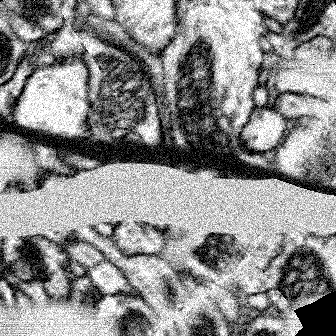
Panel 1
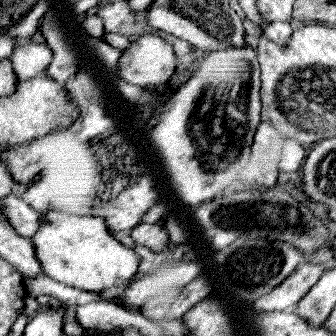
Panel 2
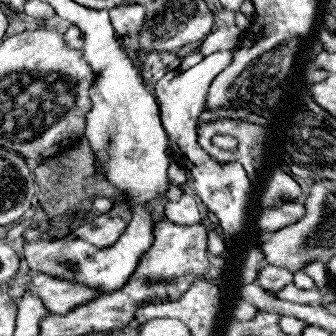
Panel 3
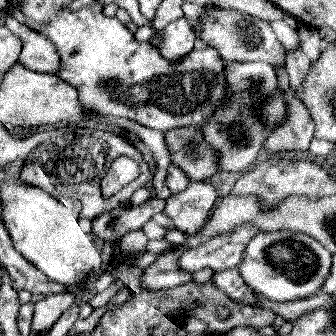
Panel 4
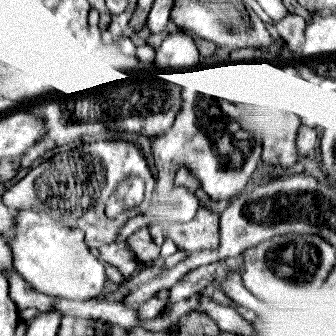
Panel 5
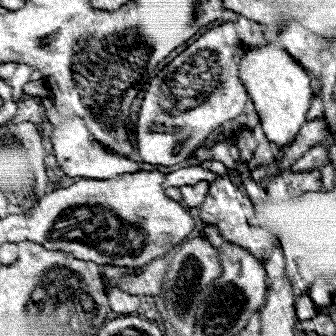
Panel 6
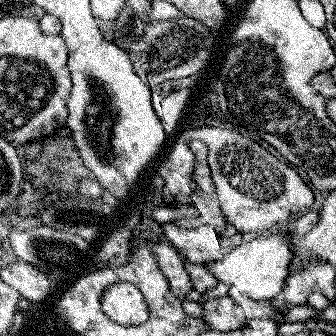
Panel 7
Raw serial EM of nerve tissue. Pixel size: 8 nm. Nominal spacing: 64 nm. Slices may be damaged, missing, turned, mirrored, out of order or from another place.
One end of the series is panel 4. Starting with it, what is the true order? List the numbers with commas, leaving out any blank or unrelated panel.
4, 1, 5, 2, 6, 7, 3

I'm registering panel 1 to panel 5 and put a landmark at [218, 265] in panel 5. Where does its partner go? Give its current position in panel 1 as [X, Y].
[103, 265]

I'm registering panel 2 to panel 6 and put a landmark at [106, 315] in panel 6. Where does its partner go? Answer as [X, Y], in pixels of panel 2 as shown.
[303, 142]

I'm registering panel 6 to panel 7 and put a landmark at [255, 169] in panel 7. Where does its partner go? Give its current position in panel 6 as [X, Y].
[187, 76]

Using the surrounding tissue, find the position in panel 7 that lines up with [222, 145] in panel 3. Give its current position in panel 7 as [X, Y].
[193, 145]

